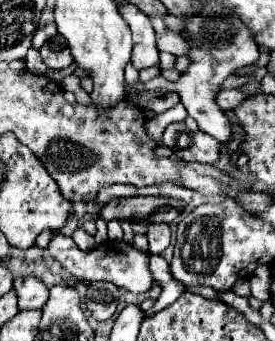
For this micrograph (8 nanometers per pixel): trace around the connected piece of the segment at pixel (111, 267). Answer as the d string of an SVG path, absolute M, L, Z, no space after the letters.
M52 235L52 241L48 245L48 253L68 273L72 273L74 277L78 277L82 281L108 281L108 283L114 283L116 287L132 291L132 293L146 293L154 283L154 277L148 269L148 255L134 249L132 245L126 245L124 241L118 241L118 251L116 251L116 243L102 243L94 251L84 253L76 247L76 243L70 237Z

